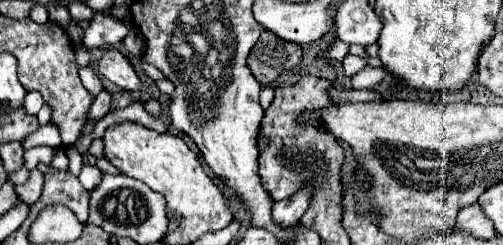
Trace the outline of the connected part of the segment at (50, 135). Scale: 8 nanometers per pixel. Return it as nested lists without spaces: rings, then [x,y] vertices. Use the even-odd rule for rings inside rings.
[[[46,125],[46,127],[40,127],[36,129],[34,133],[30,133],[24,141],[22,141],[22,147],[28,151],[32,147],[38,147],[38,145],[50,145],[50,147],[58,147],[60,145],[60,135],[56,131],[54,125]]]

